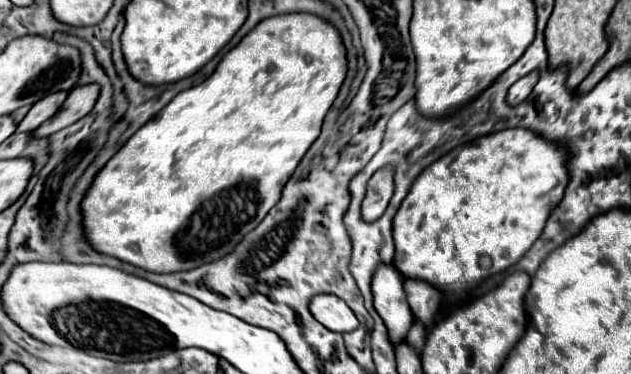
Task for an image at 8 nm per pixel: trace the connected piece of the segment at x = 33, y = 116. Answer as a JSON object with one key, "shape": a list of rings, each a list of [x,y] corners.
{"shape":[[[58,91],[58,93],[50,93],[50,95],[42,97],[40,101],[36,101],[36,103],[32,105],[32,109],[26,113],[26,117],[18,123],[16,133],[32,131],[32,129],[36,129],[42,121],[50,119],[50,117],[58,111],[58,107],[60,107],[62,101],[66,99],[66,95],[68,95],[66,91]]]}

